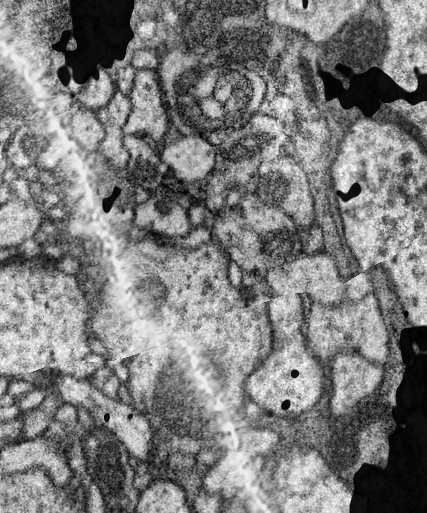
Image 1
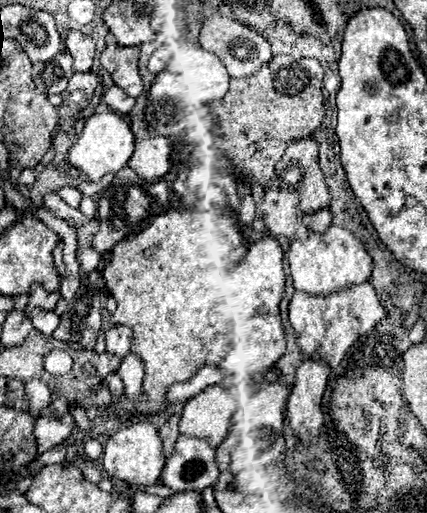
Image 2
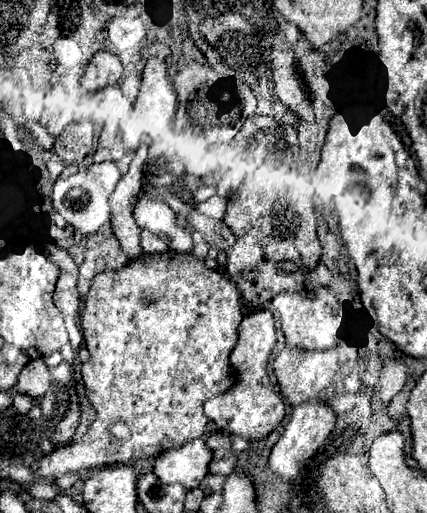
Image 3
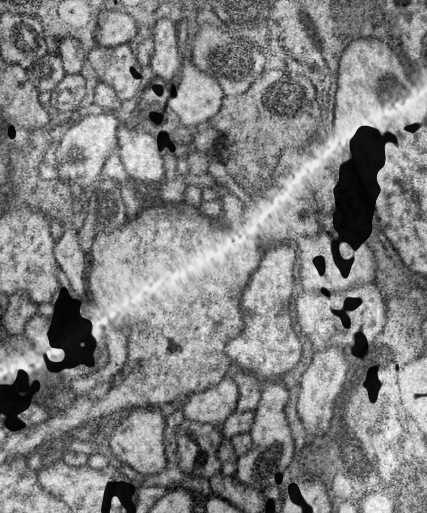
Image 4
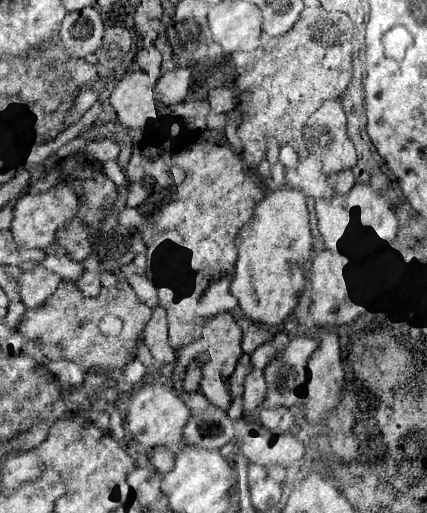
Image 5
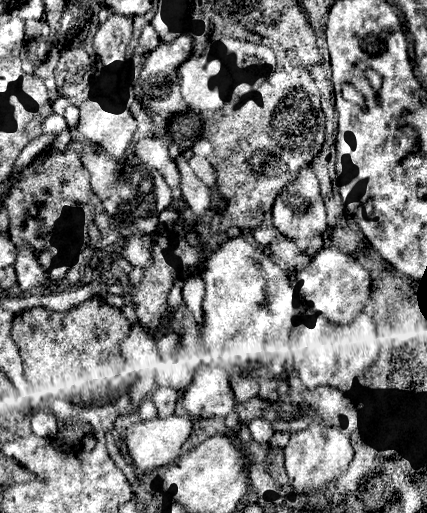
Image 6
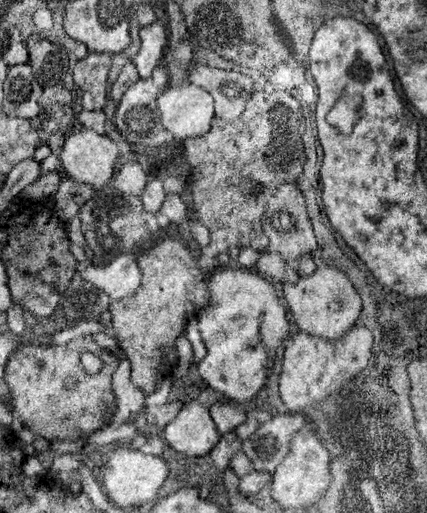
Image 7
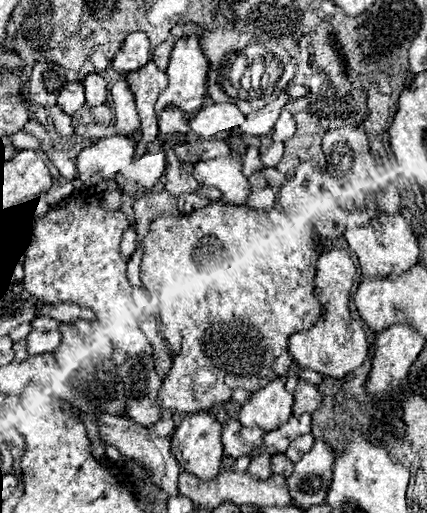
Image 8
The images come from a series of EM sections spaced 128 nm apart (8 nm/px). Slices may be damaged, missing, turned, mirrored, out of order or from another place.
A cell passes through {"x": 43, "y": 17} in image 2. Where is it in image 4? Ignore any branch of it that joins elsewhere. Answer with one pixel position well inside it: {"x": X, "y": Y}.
{"x": 22, "y": 41}

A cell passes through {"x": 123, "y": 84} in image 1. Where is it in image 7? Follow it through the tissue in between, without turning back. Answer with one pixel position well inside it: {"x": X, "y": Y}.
{"x": 129, "y": 76}

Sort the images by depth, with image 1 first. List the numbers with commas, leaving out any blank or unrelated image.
1, 8, 3, 4, 2, 5, 7, 6

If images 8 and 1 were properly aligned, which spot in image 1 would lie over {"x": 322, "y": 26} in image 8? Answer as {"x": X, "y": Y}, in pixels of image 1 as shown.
{"x": 286, "y": 47}

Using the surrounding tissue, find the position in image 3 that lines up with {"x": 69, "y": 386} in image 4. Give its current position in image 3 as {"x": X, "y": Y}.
{"x": 44, "y": 439}

